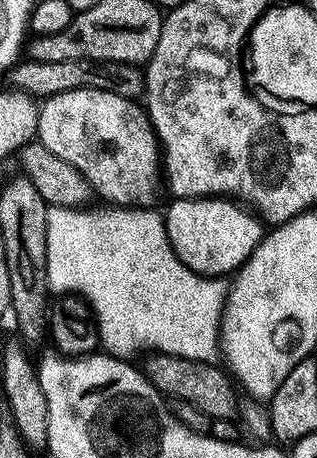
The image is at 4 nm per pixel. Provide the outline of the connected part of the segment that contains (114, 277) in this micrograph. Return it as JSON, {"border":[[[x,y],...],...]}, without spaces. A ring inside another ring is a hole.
{"border":[[[55,205],[47,206],[46,220],[48,221],[48,288],[51,292],[55,291],[55,296],[76,295],[85,299],[87,305],[94,314],[94,319],[98,325],[98,341],[101,350],[107,355],[113,355],[115,359],[129,360],[130,355],[138,355],[141,351],[145,353],[161,353],[164,355],[177,355],[180,359],[196,359],[199,363],[209,364],[217,360],[220,355],[220,324],[222,321],[222,306],[226,304],[226,293],[228,283],[222,277],[207,277],[198,275],[188,265],[176,257],[172,245],[168,241],[166,232],[166,220],[161,214],[157,215],[154,209],[127,209],[115,206],[110,211],[102,211],[99,215],[93,215],[81,206],[58,207]]]}

